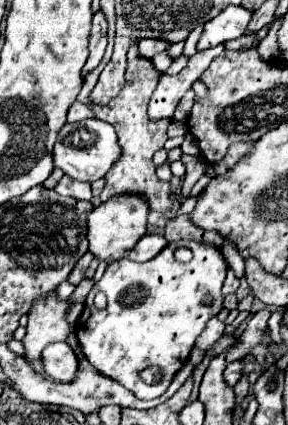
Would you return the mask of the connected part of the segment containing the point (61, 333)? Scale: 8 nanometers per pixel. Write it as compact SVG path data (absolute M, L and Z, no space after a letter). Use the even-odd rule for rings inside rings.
M84 279L68 299L60 299L56 291L36 299L28 311L28 333L22 339L28 361L38 361L42 349L48 343L66 341L72 333L72 325L66 321L66 313L72 303L84 303L94 281Z

